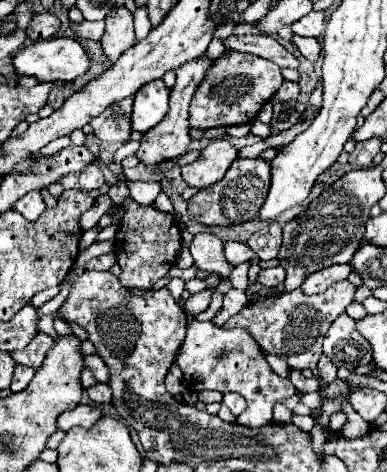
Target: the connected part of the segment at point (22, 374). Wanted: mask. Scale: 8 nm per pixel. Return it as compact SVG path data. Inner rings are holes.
M17 366L17 368L15 368L13 382L11 382L9 390L11 390L11 392L21 392L21 390L25 390L25 388L27 388L27 384L31 382L33 374L35 374L35 370L33 370L33 368L27 368L27 366Z

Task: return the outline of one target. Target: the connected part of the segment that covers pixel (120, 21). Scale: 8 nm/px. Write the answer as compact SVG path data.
M115 6L105 16L105 34L101 38L105 54L115 62L123 50L131 48L135 44L135 32L133 32L133 14L125 6Z

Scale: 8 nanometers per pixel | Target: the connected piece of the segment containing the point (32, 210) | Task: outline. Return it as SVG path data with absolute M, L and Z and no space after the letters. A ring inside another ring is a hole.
M29 192L29 194L21 196L21 198L15 202L13 208L15 208L17 212L21 212L27 220L35 222L35 220L43 214L43 210L45 210L45 202L43 202L43 198L41 198L39 192Z

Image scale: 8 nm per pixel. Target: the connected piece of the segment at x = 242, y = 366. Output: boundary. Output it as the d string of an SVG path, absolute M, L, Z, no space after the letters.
M191 322L187 326L187 336L177 352L179 368L183 370L185 384L189 390L217 390L221 394L237 392L247 400L247 410L239 416L239 424L247 428L261 428L271 424L273 406L297 394L291 380L277 376L267 360L263 358L261 348L251 340L249 332L243 328L223 330L213 322Z

